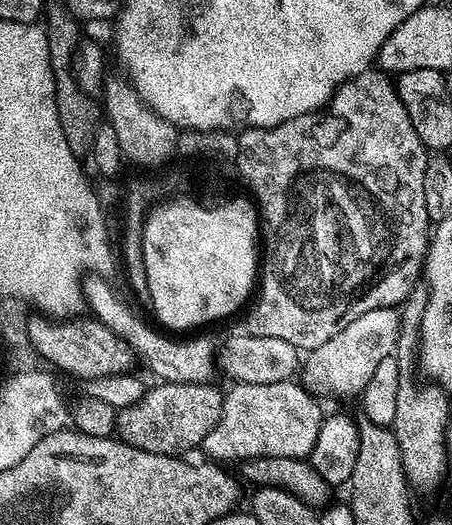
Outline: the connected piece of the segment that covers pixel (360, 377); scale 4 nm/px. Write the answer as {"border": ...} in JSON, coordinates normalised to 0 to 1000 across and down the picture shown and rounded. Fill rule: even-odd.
{"border":[[[843,585],[779,611],[735,650],[684,670],[673,684],[673,730],[692,747],[723,745],[730,752],[799,754],[814,726],[838,701],[841,688],[874,674],[883,627],[883,594],[867,585]]]}

